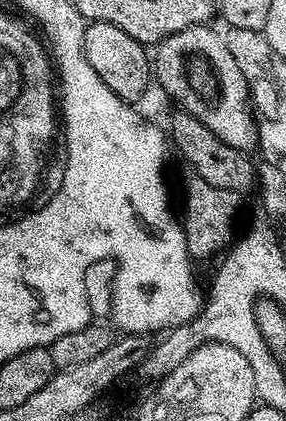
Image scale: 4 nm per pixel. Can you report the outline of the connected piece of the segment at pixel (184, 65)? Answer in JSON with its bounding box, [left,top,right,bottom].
[152,24,258,153]

